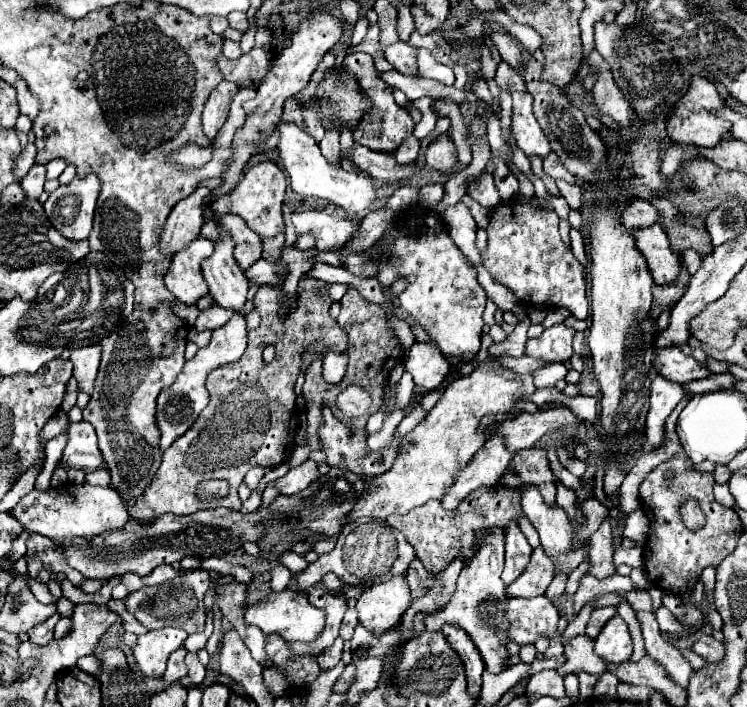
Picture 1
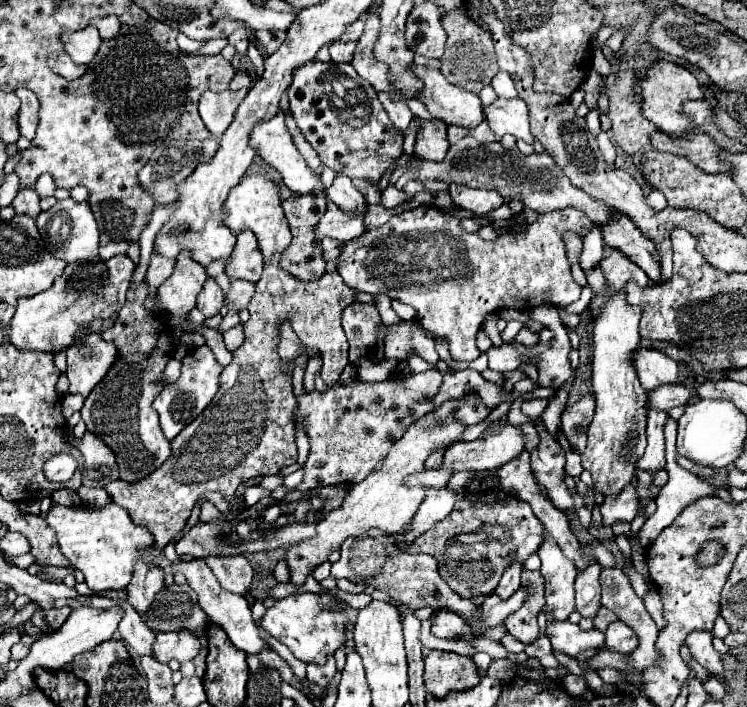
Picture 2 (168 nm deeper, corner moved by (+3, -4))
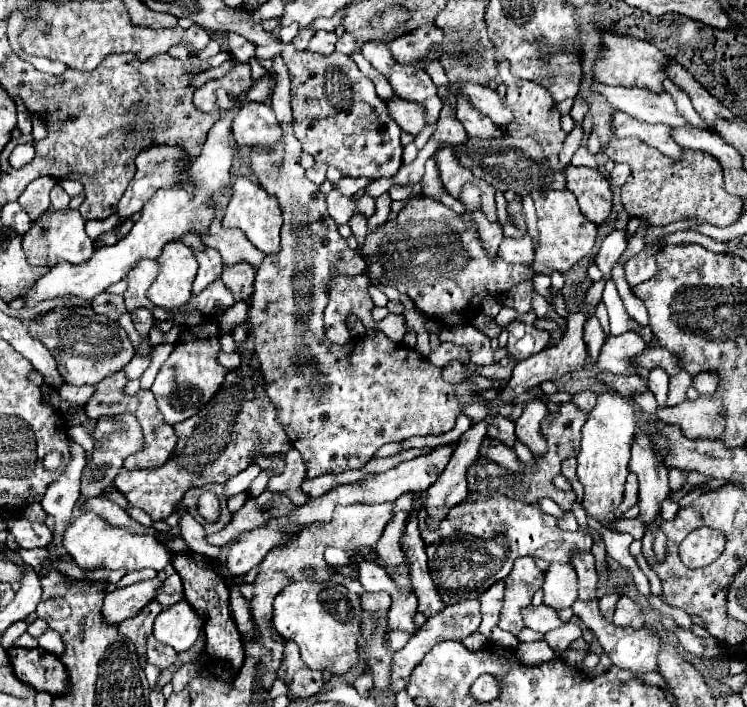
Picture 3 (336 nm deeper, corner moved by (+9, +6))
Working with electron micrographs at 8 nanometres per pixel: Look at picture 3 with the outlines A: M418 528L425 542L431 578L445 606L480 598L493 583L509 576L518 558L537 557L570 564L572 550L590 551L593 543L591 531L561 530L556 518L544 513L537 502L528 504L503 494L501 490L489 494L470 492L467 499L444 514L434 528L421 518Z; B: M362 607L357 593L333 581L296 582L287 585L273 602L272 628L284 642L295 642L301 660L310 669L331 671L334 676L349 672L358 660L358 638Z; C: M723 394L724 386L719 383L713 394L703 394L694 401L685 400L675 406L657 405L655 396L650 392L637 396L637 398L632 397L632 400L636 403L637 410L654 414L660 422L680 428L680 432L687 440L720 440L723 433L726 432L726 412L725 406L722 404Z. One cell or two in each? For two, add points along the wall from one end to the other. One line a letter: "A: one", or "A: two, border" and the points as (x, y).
A: one
B: one
C: one

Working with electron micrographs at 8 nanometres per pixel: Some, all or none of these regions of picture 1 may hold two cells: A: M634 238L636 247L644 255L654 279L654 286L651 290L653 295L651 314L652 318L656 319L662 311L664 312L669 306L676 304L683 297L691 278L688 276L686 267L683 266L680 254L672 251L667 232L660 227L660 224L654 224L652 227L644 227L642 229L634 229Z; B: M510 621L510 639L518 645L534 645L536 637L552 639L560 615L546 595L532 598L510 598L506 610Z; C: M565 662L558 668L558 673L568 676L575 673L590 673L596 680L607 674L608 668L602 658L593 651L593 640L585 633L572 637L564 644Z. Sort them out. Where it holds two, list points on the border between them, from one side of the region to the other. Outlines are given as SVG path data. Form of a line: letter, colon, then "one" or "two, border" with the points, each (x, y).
A: two, border (683, 266), (677, 278), (670, 284), (654, 284)
B: one
C: one

